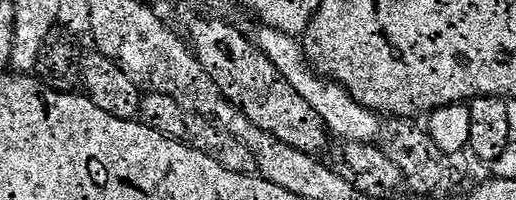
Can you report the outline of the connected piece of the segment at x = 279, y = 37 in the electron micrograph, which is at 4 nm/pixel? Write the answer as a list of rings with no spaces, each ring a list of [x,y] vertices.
[[[259,25],[257,29],[258,31],[253,31],[252,34],[255,46],[259,46],[268,56],[268,60],[276,64],[280,76],[284,76],[284,80],[288,80],[288,84],[292,84],[292,88],[296,88],[296,92],[300,92],[300,96],[304,96],[304,100],[308,100],[308,104],[316,108],[320,120],[324,120],[327,131],[331,135],[342,138],[341,140],[345,143],[369,142],[374,144],[379,141],[383,128],[379,115],[373,110],[358,105],[357,100],[344,87],[328,84],[327,79],[310,65],[310,60],[305,50],[302,49],[302,43],[295,35],[286,34],[271,26]]]

